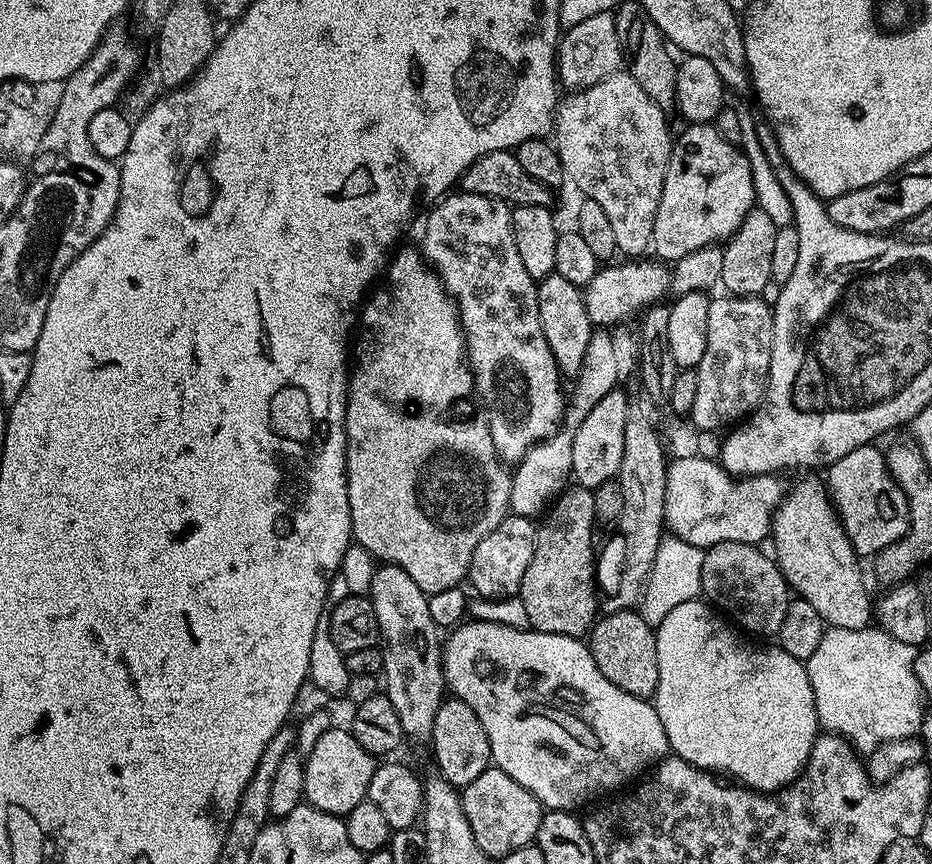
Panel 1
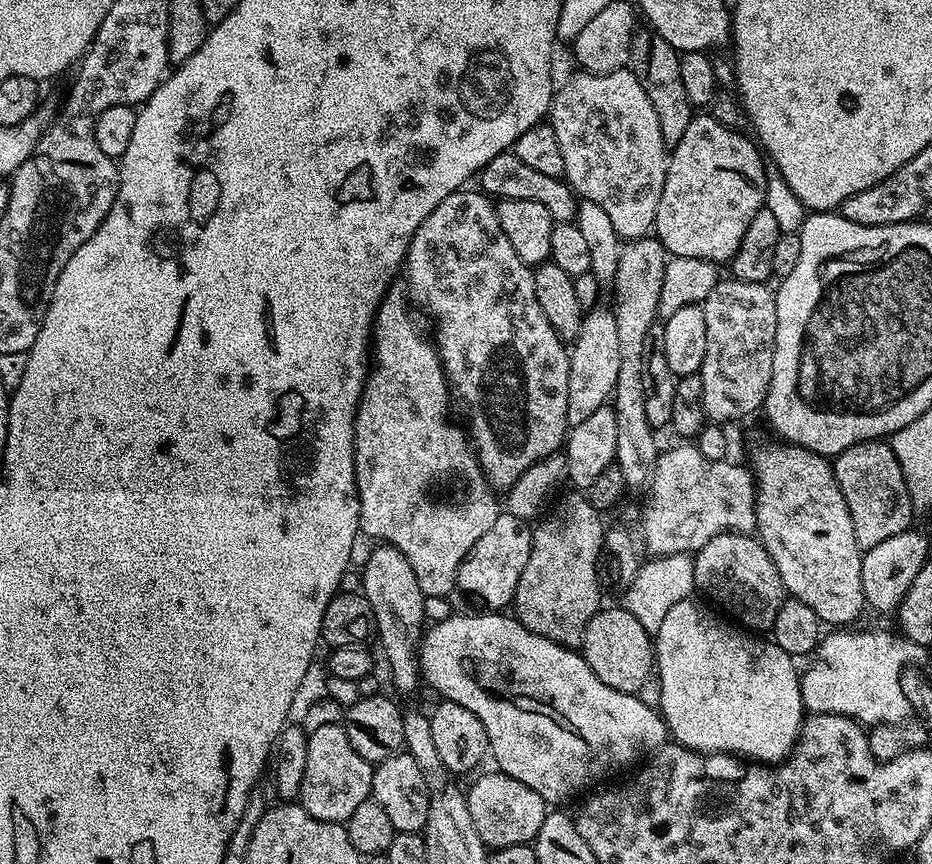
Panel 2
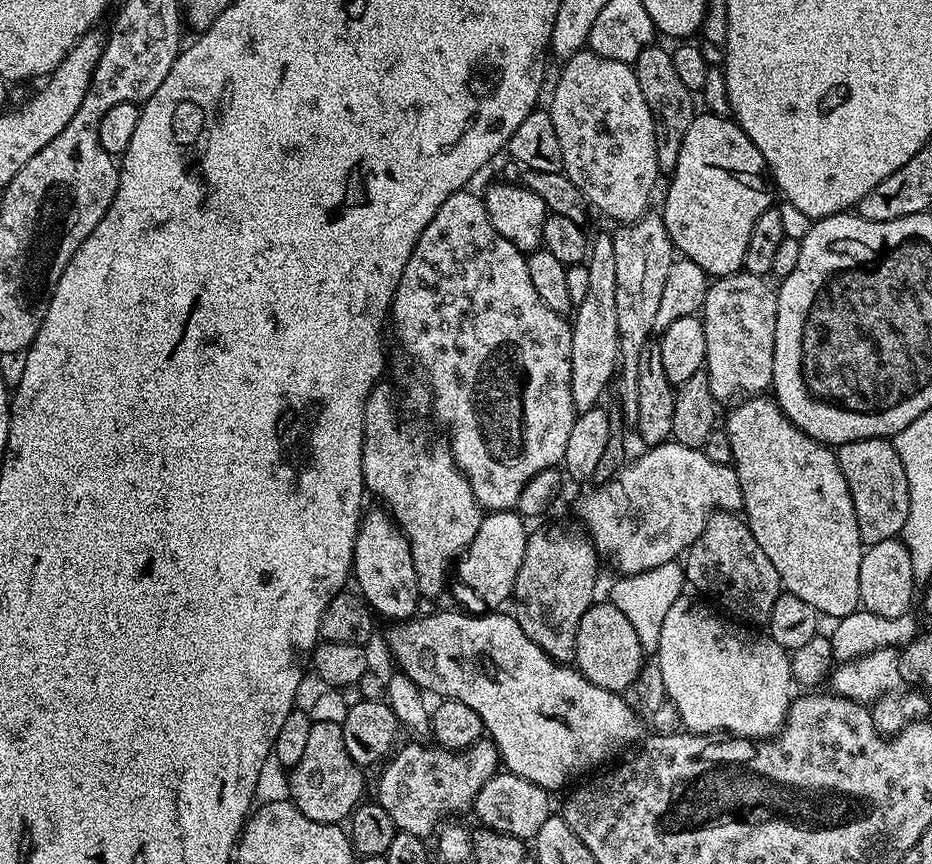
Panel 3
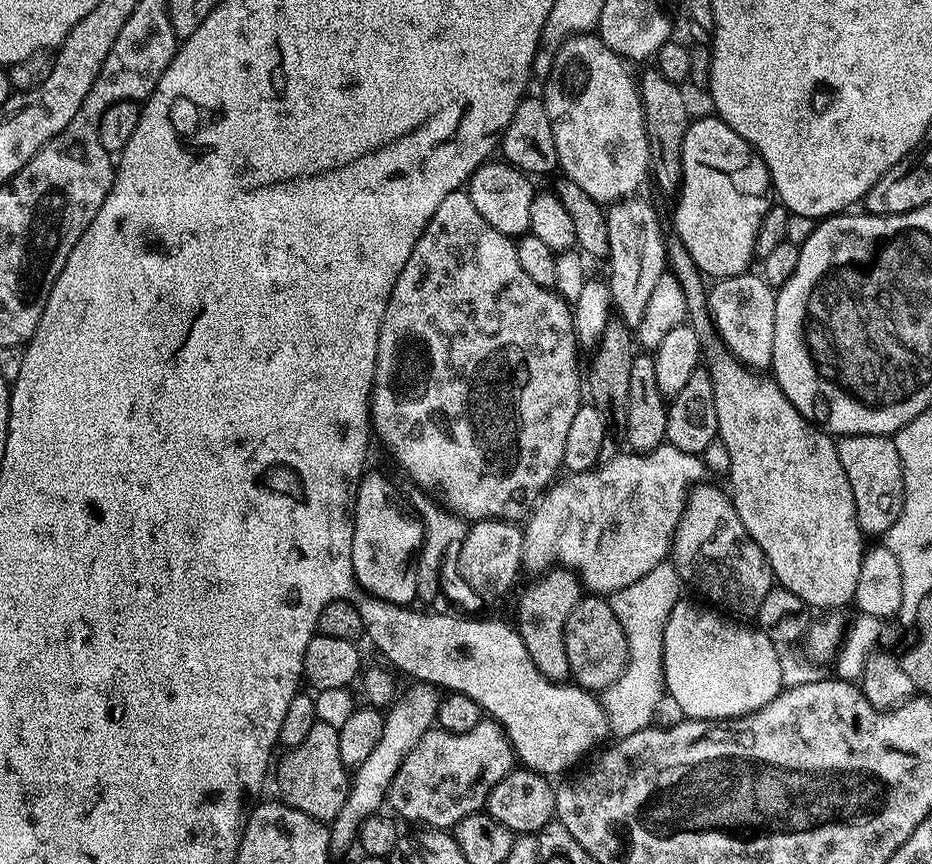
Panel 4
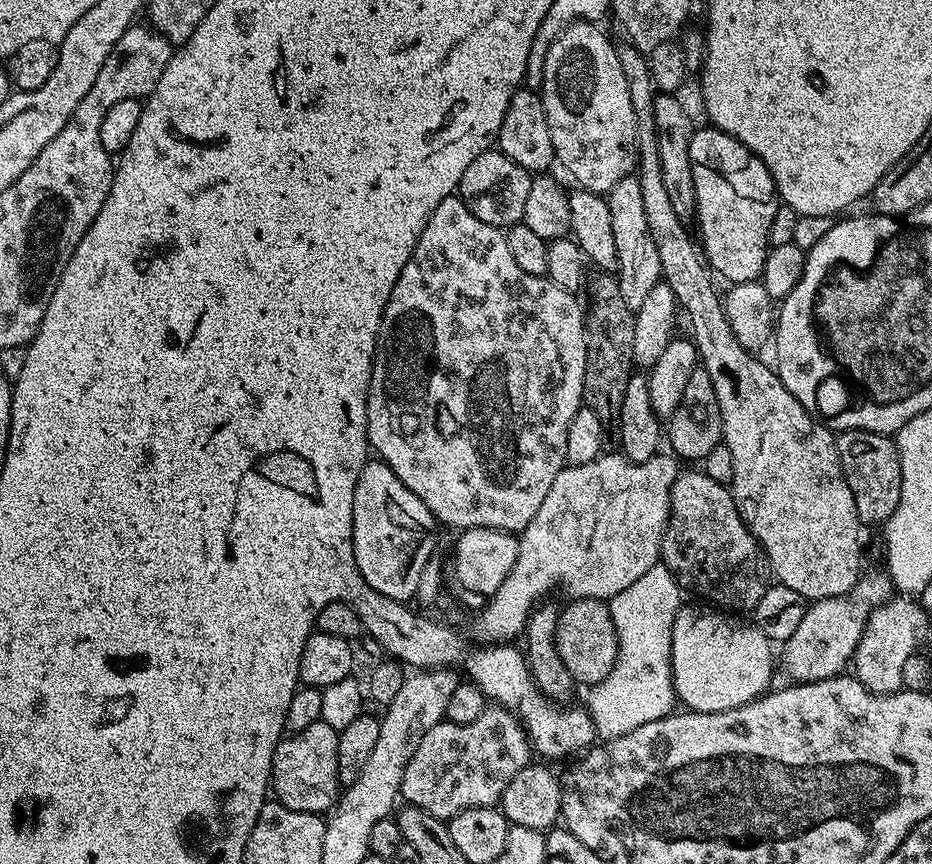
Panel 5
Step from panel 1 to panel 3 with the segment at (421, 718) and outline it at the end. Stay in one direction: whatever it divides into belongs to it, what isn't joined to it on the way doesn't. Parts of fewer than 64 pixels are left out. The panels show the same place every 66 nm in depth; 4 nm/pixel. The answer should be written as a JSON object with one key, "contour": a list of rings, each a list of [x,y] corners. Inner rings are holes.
{"contour":[[[379,511],[363,513],[352,555],[352,572],[358,578],[360,595],[377,617],[385,616],[388,622],[410,620],[416,616],[416,603],[422,599],[414,574],[412,547],[387,511]]]}

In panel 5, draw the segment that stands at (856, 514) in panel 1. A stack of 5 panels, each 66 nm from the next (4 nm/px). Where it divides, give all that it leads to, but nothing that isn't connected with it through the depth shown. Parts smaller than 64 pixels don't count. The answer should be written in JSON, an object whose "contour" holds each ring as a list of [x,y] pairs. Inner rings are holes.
{"contour":[[[850,430],[836,436],[839,460],[843,466],[843,476],[854,496],[855,508],[862,518],[871,514],[874,519],[883,521],[897,509],[902,470],[896,449],[895,439],[883,432]]]}

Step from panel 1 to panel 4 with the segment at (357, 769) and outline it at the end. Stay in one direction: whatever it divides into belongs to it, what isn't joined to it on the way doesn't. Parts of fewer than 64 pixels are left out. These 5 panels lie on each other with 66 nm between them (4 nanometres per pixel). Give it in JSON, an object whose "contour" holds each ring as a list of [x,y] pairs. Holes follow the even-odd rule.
{"contour":[[[317,722],[314,730],[306,734],[297,748],[287,749],[284,757],[274,768],[276,780],[280,783],[279,799],[302,814],[310,814],[316,820],[331,822],[342,810],[348,797],[350,772],[342,762],[342,750],[338,750],[340,730],[334,726]]]}

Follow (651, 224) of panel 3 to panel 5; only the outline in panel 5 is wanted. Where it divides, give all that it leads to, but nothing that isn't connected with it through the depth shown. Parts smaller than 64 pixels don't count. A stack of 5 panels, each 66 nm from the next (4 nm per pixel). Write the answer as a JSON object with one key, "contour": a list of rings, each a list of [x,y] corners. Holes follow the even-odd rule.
{"contour":[[[635,175],[627,176],[618,186],[607,193],[610,210],[610,226],[614,226],[616,267],[620,281],[620,293],[628,307],[635,310],[642,306],[646,294],[661,283],[658,246],[654,246],[654,234],[650,234],[650,222],[646,222],[646,209],[642,202],[642,186]]]}

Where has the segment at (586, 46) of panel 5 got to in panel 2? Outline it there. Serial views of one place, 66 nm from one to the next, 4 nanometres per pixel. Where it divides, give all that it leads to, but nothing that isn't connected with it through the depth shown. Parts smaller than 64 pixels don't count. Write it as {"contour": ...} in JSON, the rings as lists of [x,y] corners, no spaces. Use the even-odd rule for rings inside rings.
{"contour":[[[576,70],[561,88],[559,85],[555,89],[550,123],[554,134],[558,134],[558,146],[562,146],[563,179],[571,184],[577,197],[602,206],[621,241],[639,240],[649,235],[656,222],[670,152],[662,138],[654,105],[646,98],[646,90],[642,90],[631,70],[601,73]]]}

